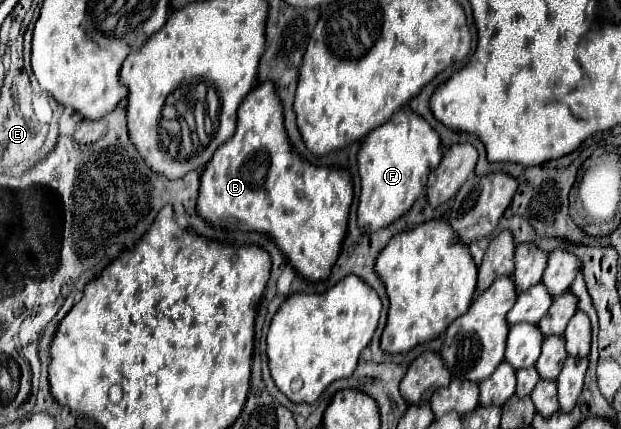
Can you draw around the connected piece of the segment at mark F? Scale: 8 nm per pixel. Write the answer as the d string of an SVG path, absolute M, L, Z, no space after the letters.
M399 110L391 120L363 140L357 154L361 198L357 222L363 232L375 232L399 220L427 186L427 176L441 162L439 134L415 112Z

